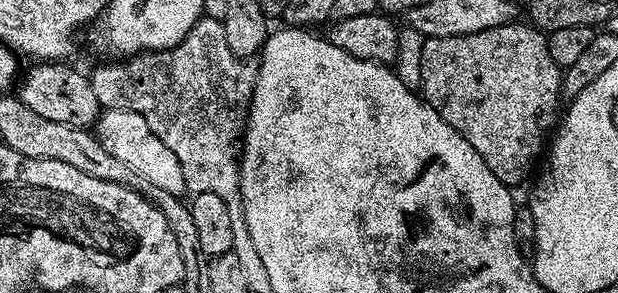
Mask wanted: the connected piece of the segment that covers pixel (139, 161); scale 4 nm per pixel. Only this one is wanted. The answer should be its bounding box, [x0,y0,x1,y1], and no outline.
[95,109,186,197]

